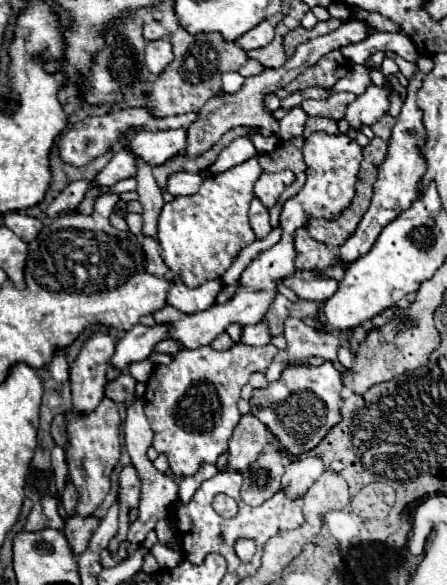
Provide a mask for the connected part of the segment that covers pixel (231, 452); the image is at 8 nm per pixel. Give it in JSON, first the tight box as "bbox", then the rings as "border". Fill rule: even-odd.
{"bbox":[226,415,272,471],"border":[[[242,415],[230,441],[228,441],[228,465],[226,471],[244,471],[258,455],[270,445],[272,437],[256,417]]]}

